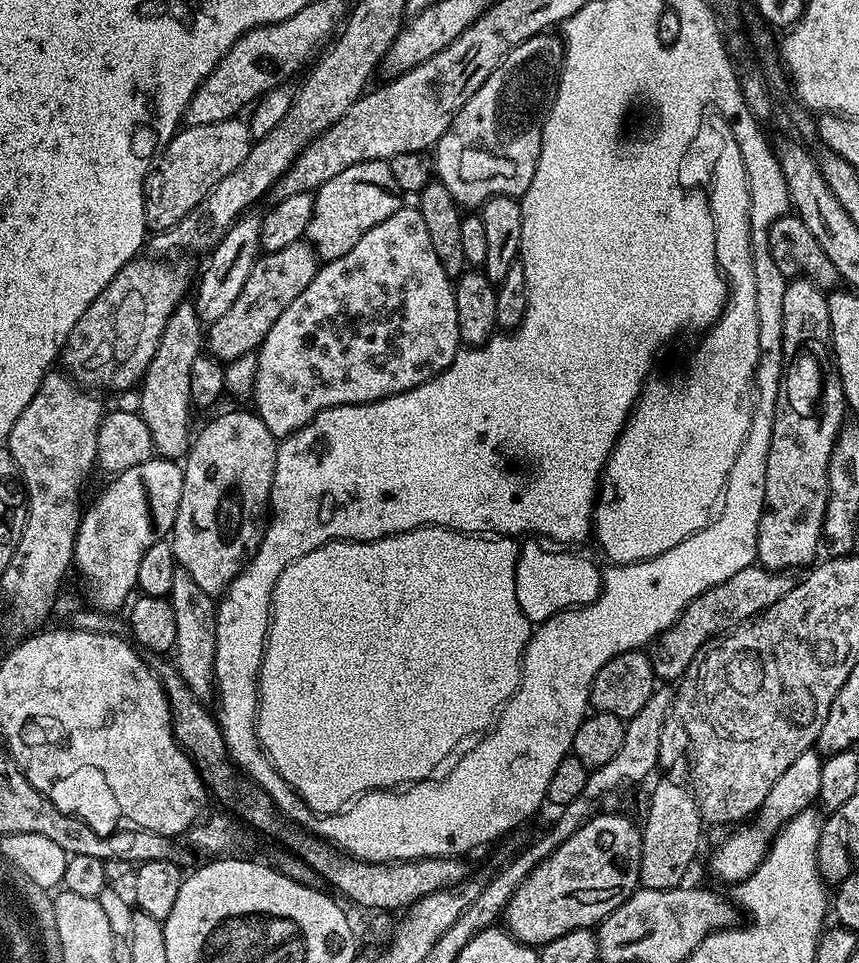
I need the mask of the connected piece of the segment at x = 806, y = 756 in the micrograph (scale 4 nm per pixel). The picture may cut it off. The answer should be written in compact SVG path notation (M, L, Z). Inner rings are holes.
M809 750L798 754L798 758L794 758L794 762L790 762L790 766L786 766L786 771L782 774L782 778L778 778L778 782L774 782L774 786L770 786L770 794L766 794L764 805L761 806L759 812L755 813L754 821L756 825L753 828L744 828L748 826L736 826L731 829L732 832L716 849L712 852L712 861L709 862L708 868L720 880L725 880L729 886L735 886L741 880L745 880L754 872L756 867L764 860L765 853L768 852L770 841L775 837L776 833L783 828L787 820L792 820L799 812L811 809L812 803L817 803L820 795L820 786L822 784L822 757L819 752Z

